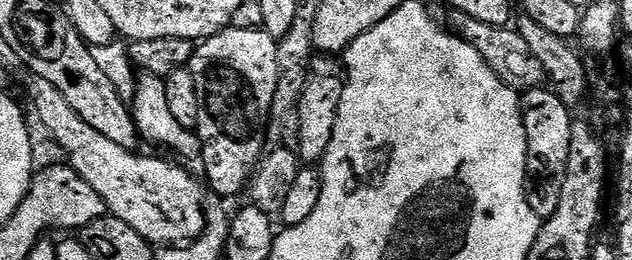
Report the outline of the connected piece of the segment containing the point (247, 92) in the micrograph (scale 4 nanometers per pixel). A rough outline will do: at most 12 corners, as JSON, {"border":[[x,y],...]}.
{"border":[[222,29],[187,66],[218,198],[246,192],[279,81],[277,44]]}

